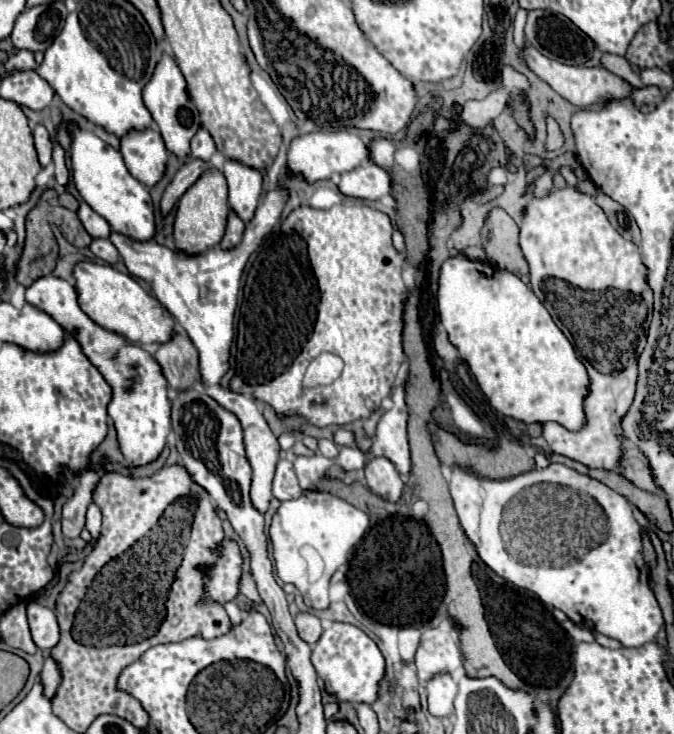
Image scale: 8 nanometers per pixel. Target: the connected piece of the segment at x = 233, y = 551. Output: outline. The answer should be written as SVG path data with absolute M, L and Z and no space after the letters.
M223 540L219 562L207 570L209 582L205 584L207 598L217 602L233 600L239 594L239 578L241 578L241 552L239 546L231 540Z

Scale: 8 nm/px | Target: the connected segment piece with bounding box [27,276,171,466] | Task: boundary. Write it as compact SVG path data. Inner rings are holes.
M43 276L27 288L27 302L49 314L65 332L73 334L85 352L85 356L99 368L103 378L113 390L113 400L107 406L107 414L115 424L119 448L127 466L143 466L153 462L165 448L171 430L171 404L167 400L167 380L159 362L143 350L131 344L125 336L107 330L93 322L77 302L77 290L61 278Z

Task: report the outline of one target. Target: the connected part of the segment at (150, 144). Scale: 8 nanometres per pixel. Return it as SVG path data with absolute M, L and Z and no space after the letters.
M155 130L129 132L121 138L121 154L129 172L147 188L153 188L165 174L167 148Z

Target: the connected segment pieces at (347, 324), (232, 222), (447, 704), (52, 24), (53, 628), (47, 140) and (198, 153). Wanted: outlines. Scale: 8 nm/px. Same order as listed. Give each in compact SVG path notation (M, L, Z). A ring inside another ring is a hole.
M337 204L329 210L315 210L315 208L309 208L309 206L299 206L295 208L279 226L279 234L265 244L263 252L261 254L261 260L255 262L255 266L251 266L249 270L249 276L247 276L247 282L245 282L245 300L241 304L241 316L239 316L239 326L237 326L237 366L235 366L235 376L231 378L229 382L229 390L233 392L239 392L239 394L245 394L245 396L251 396L255 400L261 400L265 404L269 404L275 414L279 418L287 418L287 416L303 416L309 424L313 426L329 426L329 424L349 424L349 422L355 422L359 418L369 418L381 404L383 398L387 398L391 394L391 386L395 382L395 376L397 376L397 370L405 358L403 354L403 312L405 312L405 302L407 302L407 288L403 284L403 278L401 278L401 272L403 268L407 266L407 260L401 252L397 252L391 244L391 232L393 232L393 226L391 226L391 220L387 214L375 210L375 208L369 208L369 206L359 206L359 204L353 204L353 206L345 206L345 204ZM321 352L331 352L331 354L337 354L339 358L343 358L345 362L345 368L341 372L341 376L327 384L327 386L321 386L321 388L305 388L303 386L303 376L305 376L305 370L307 366L311 364L313 358L317 358Z
M231 212L231 214L229 214L229 222L227 222L225 236L223 236L223 240L221 240L221 248L223 248L223 250L235 248L235 246L241 242L241 238L243 238L243 230L245 230L243 220L241 220L235 212Z
M435 676L427 682L427 704L429 714L437 718L449 718L453 710L453 698L457 694L457 684L451 676Z
M63 2L27 8L19 14L9 38L17 50L47 50L57 32L63 28L65 18L67 8Z
M37 602L27 604L27 618L31 626L31 636L37 648L53 648L59 642L59 626L55 614Z
M37 124L33 128L33 136L35 136L35 148L39 154L39 162L41 162L41 166L47 166L51 162L51 152L53 152L53 140L51 140L47 126Z
M201 128L191 140L191 156L209 160L213 156L213 152L215 152L215 142L213 142L211 134L205 128Z

